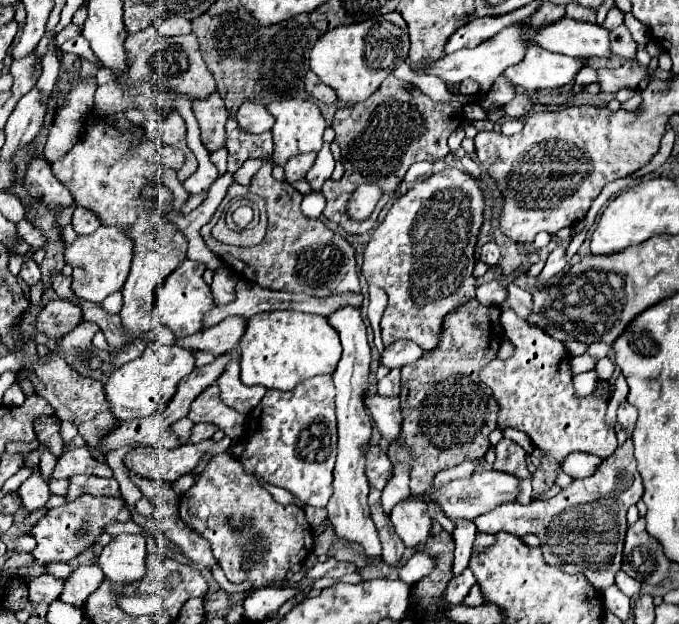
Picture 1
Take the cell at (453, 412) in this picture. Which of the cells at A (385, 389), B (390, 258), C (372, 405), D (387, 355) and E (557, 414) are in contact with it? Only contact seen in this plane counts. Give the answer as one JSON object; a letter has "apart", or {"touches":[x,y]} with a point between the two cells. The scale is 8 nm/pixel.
{"A":{"touches":[399,383]},"B":{"touches":[443,324]},"C":{"touches":[401,422]},"D":{"touches":[414,362]},"E":{"touches":[489,389]}}

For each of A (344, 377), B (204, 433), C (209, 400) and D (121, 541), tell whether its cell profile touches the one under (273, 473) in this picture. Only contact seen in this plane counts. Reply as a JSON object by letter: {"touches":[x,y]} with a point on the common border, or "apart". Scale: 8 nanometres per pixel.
{"A":{"touches":[337,440]},"B":"apart","C":{"touches":[245,425]},"D":"apart"}

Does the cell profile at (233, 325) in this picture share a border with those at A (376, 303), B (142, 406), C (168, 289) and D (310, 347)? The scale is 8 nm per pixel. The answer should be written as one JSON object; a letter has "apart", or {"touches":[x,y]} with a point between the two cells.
{"A":"apart","B":{"touches":[185,348]},"C":{"touches":[190,335]},"D":{"touches":[242,335]}}

